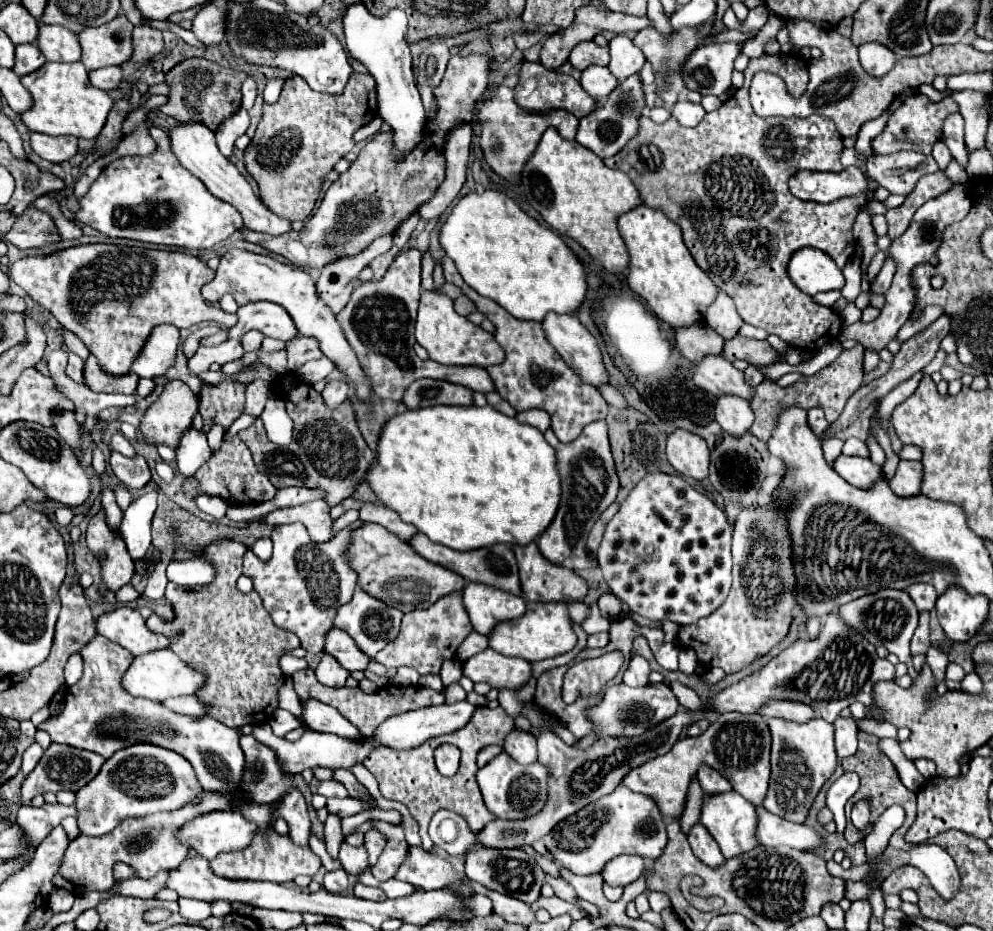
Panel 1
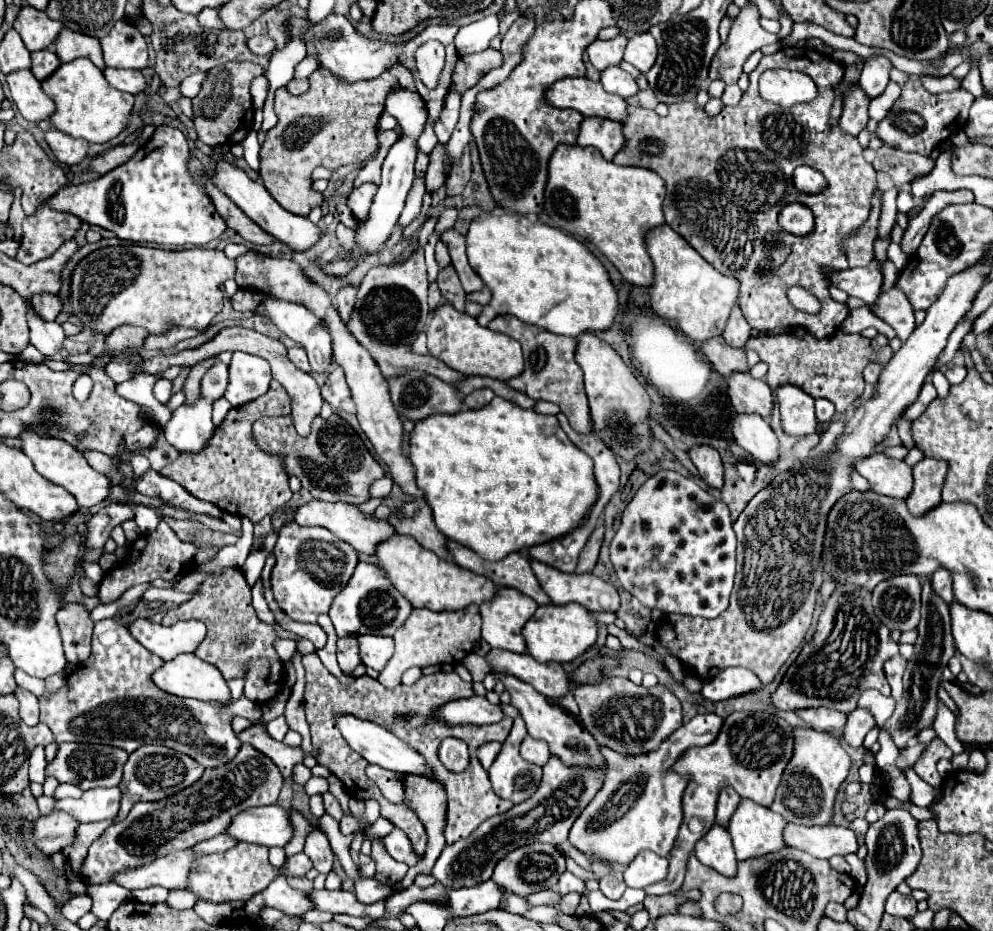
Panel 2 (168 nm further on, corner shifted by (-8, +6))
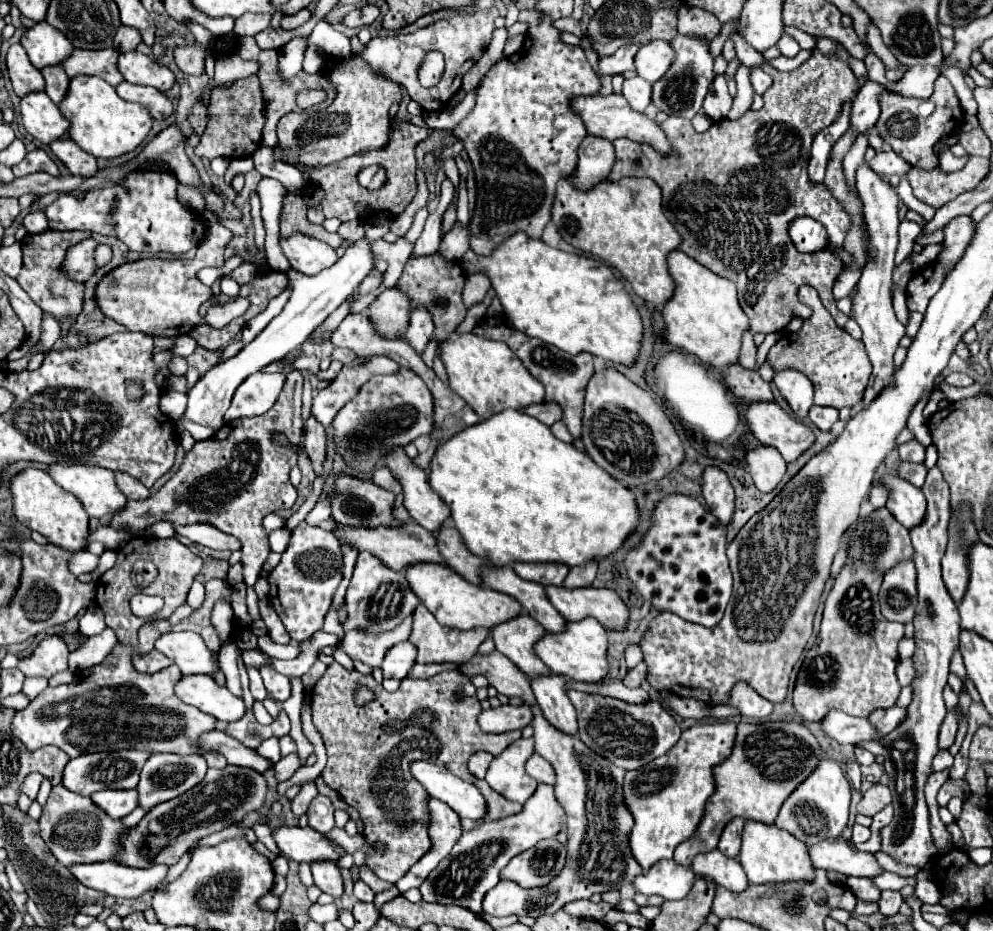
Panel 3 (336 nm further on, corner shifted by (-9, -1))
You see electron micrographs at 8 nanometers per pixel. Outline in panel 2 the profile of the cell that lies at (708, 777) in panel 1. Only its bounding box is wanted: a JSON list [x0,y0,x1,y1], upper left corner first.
[717,787,741,825]

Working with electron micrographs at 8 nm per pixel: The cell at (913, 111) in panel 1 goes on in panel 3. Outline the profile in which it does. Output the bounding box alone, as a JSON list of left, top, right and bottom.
[876,76,964,170]

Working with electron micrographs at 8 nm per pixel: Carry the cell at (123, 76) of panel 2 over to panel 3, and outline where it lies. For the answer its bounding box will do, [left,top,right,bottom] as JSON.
[116,82,174,120]

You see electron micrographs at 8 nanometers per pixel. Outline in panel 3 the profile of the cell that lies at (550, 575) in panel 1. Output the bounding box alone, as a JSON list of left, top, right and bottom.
[546,586,628,630]

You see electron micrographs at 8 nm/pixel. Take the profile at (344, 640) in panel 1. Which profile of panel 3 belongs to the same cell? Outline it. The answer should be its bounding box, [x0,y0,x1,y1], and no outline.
[382,642,416,680]

